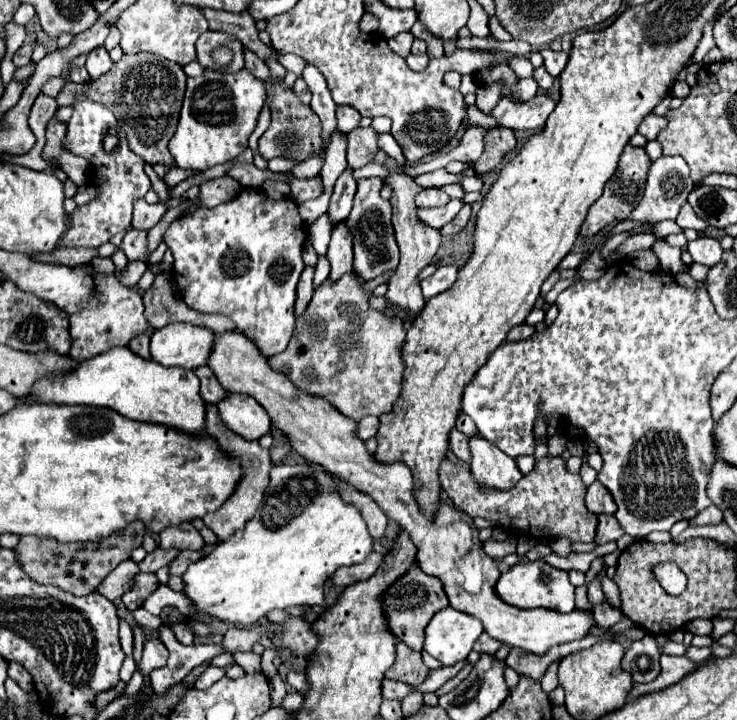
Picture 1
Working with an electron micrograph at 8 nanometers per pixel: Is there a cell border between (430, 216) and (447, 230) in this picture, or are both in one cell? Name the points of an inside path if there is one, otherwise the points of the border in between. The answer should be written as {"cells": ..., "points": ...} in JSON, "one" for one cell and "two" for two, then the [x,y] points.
{"cells":"two","points":[[439,229],[445,226],[445,224],[449,224],[457,216],[464,203]]}

